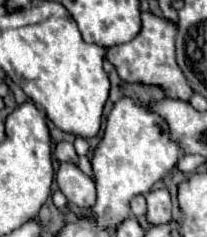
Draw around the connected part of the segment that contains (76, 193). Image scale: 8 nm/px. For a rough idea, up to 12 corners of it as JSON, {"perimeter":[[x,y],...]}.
{"perimeter":[[59,162],[55,180],[71,204],[87,210],[95,184],[75,164]]}

